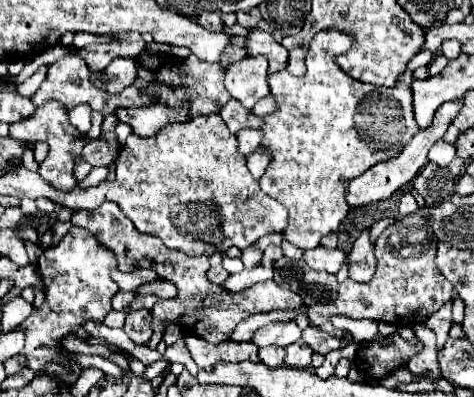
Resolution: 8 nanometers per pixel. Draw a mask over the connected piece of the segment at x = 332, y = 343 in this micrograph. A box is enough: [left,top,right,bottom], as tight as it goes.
[303,325,351,355]

